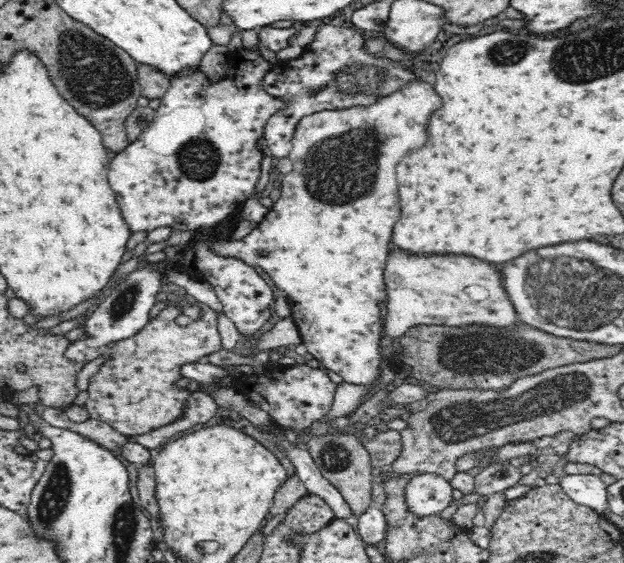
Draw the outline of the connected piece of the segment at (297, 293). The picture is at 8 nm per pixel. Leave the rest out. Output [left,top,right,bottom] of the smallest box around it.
[208,78,441,386]

